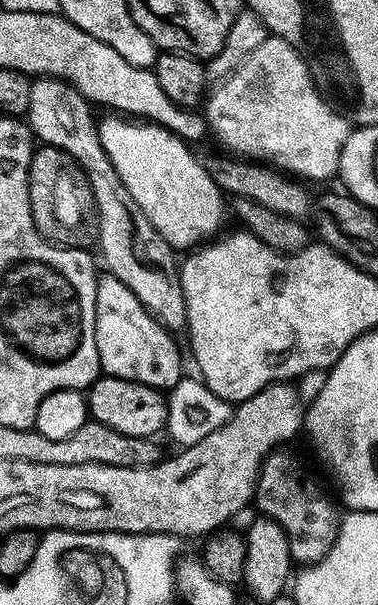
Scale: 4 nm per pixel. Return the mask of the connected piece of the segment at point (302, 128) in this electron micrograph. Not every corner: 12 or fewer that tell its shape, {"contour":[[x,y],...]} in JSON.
{"contour":[[265,42],[204,114],[242,158],[338,176],[351,121],[288,42]]}

